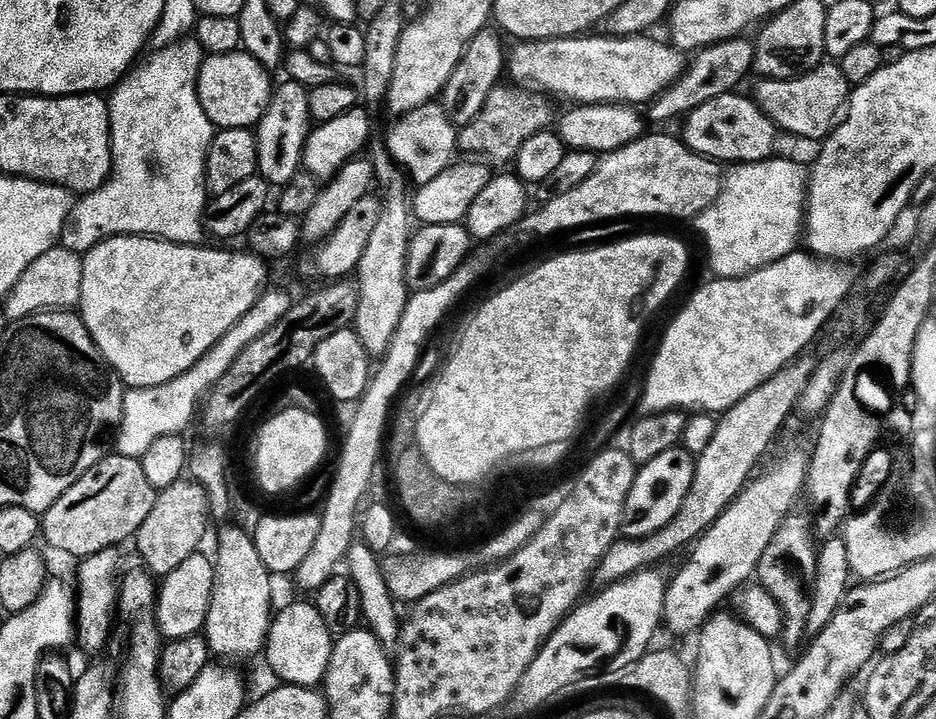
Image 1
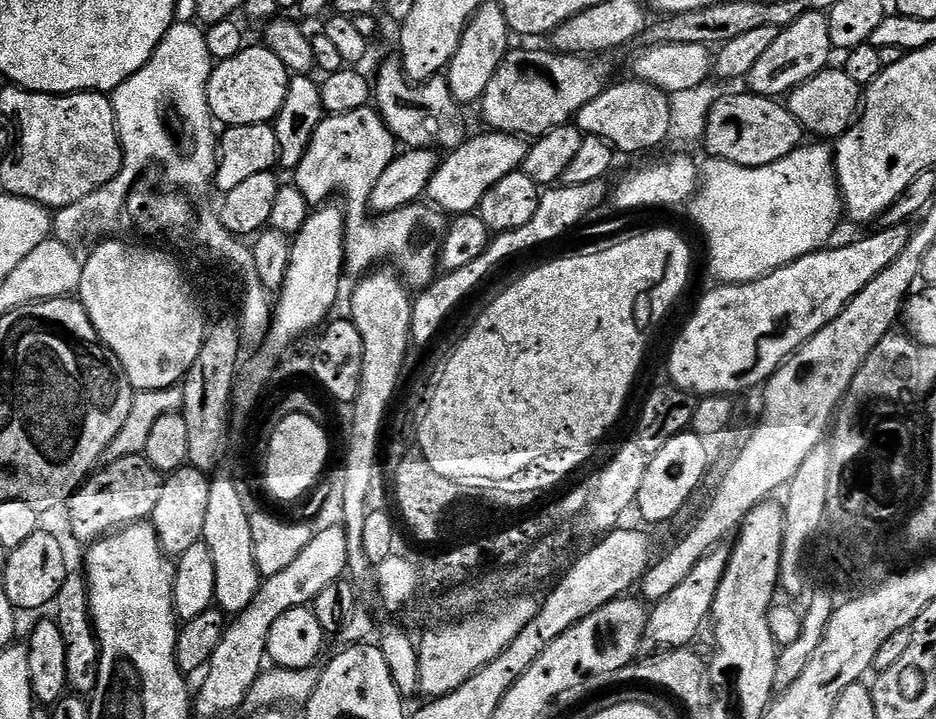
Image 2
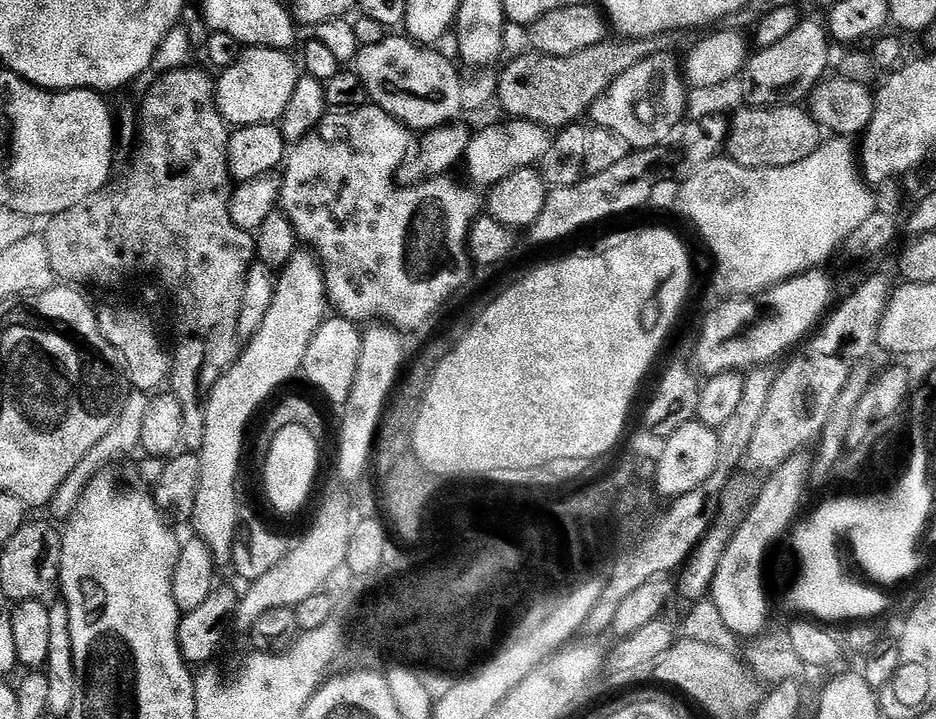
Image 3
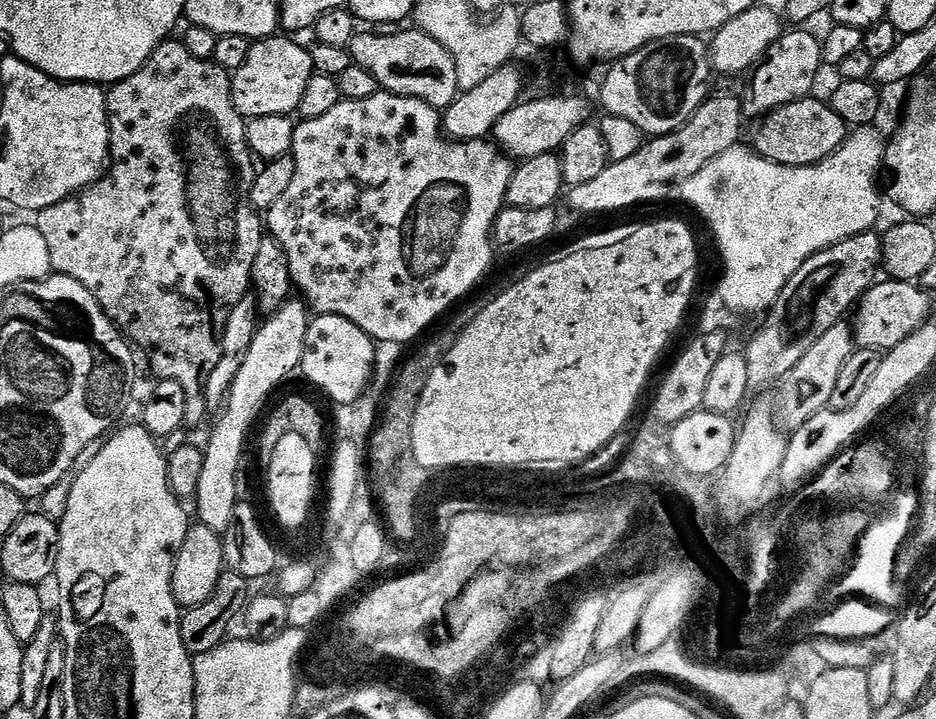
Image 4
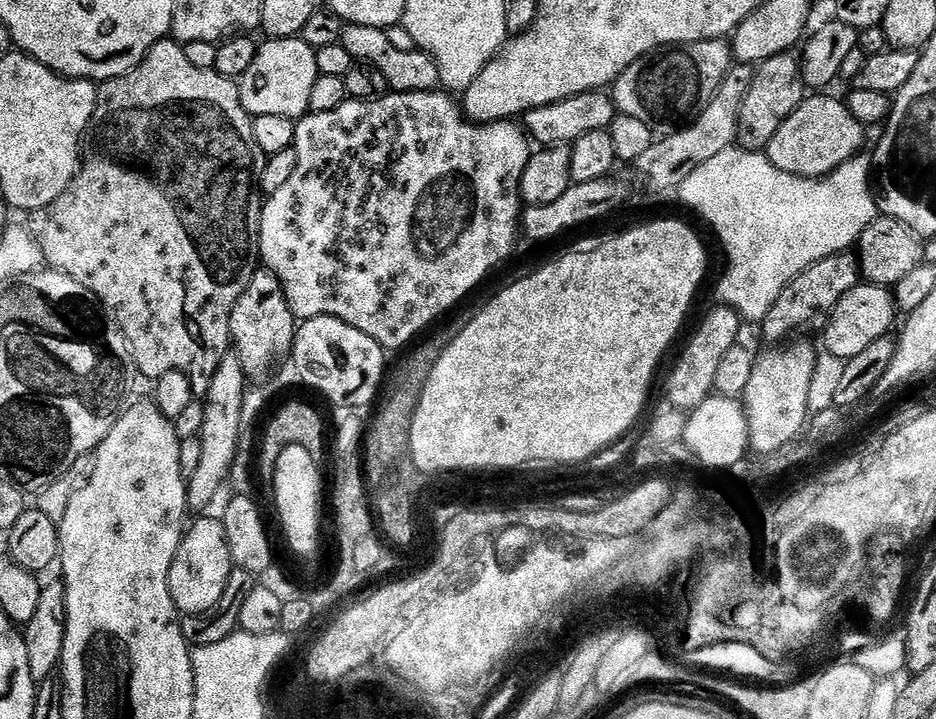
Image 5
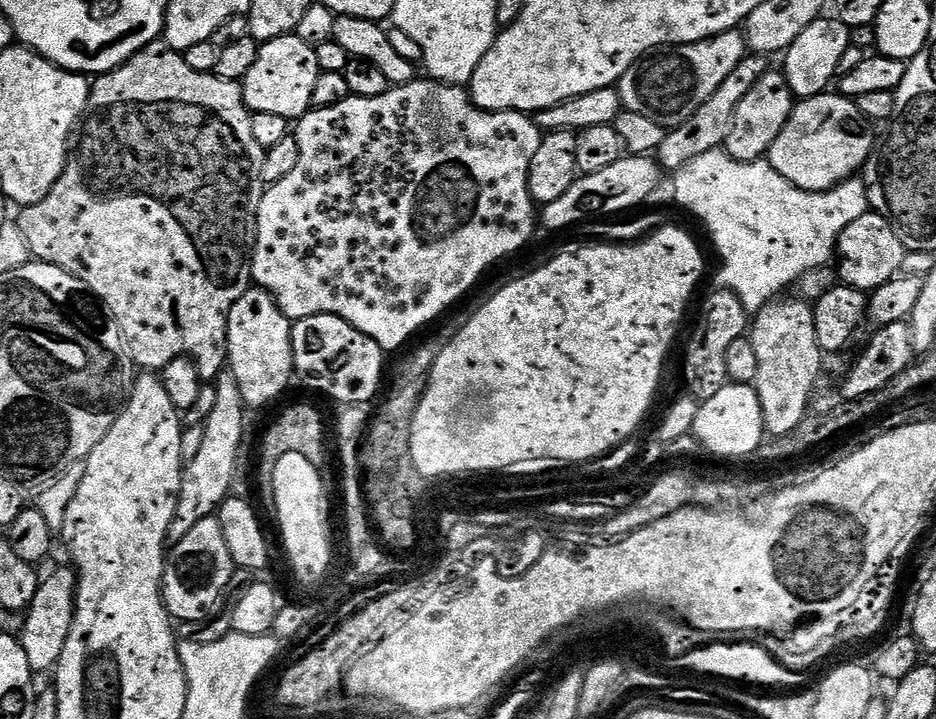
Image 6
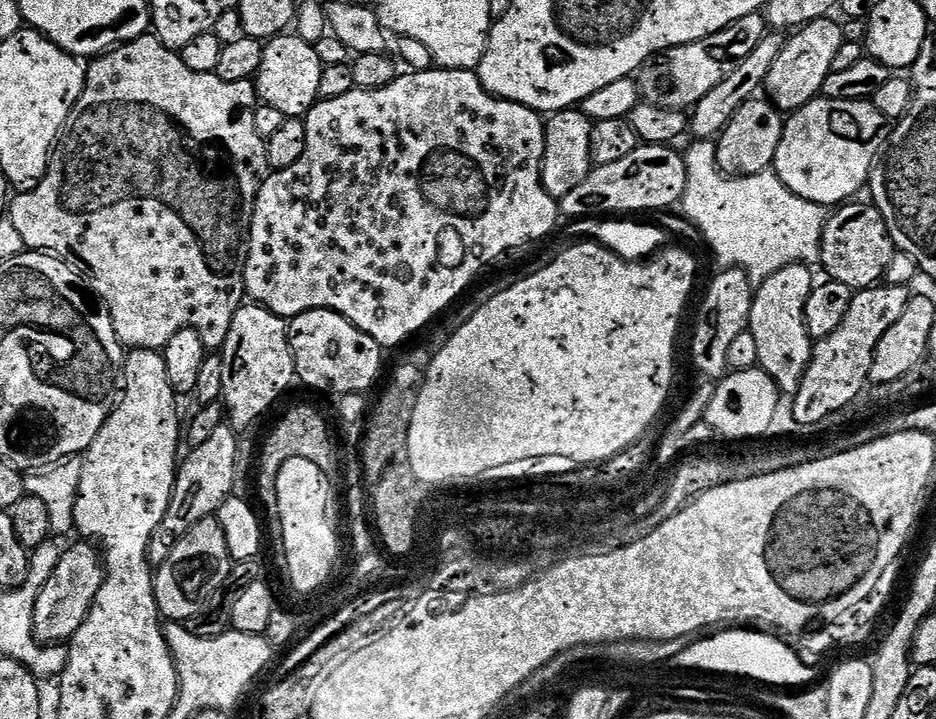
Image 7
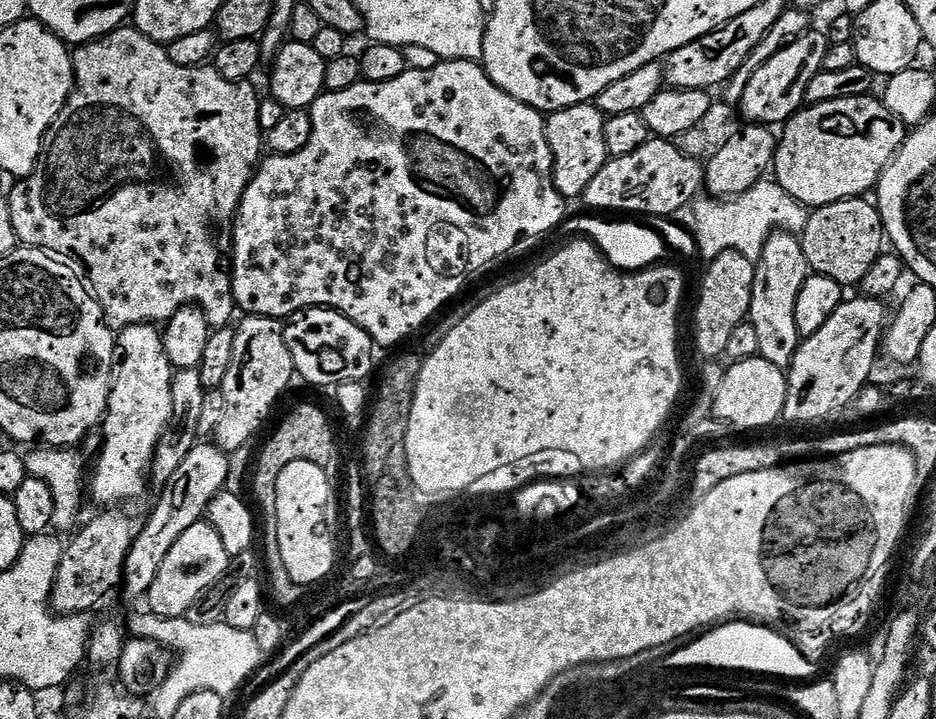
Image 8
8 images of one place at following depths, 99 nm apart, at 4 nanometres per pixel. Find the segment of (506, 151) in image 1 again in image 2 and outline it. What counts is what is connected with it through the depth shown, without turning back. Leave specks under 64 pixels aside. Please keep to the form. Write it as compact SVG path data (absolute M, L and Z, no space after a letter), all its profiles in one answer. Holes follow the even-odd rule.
M516 46L505 54L478 101L478 108L491 131L525 138L542 137L558 126L575 121L582 106L594 102L594 98L609 87L608 68L599 64L599 59L547 51Z

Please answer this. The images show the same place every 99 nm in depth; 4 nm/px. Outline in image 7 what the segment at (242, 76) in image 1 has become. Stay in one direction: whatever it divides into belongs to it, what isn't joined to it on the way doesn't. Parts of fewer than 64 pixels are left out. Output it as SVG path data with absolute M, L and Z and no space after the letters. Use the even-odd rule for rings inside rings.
M281 34L273 36L264 44L260 69L256 71L254 83L260 104L282 110L286 118L303 118L320 100L318 82L326 65L320 61L315 47L307 44L301 36Z

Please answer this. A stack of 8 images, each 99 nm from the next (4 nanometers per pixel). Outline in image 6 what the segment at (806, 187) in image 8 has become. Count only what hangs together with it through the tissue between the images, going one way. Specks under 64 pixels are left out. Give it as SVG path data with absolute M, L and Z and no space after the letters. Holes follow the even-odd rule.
M830 95L801 99L793 107L786 126L782 126L782 134L768 147L767 163L782 174L785 185L793 184L807 192L825 192L843 180L853 179L873 155L878 139L855 99Z

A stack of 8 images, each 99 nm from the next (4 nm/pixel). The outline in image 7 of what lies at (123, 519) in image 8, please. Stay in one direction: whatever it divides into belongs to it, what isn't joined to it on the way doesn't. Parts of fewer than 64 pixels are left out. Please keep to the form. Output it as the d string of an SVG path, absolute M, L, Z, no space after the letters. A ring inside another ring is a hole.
M80 542L84 544L72 544L65 547L60 553L58 562L54 566L54 574L46 578L46 586L38 594L38 602L34 602L34 638L39 644L45 646L60 646L71 641L75 634L86 622L90 610L94 606L94 598L98 598L98 590L102 590L104 581L104 561L97 545L92 542Z

